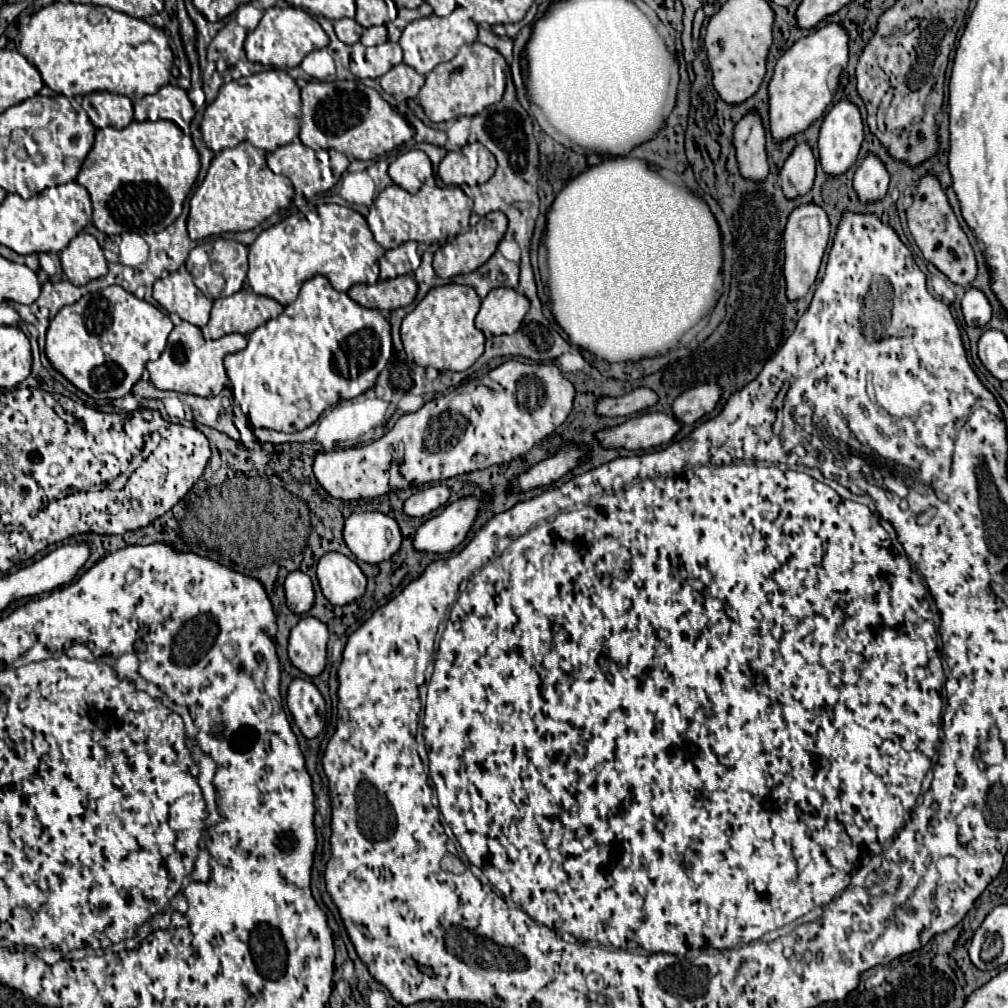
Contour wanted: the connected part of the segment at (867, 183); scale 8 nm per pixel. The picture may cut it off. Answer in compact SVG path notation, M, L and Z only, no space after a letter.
M869 154L853 176L853 188L859 196L859 202L871 204L881 200L887 192L887 184L889 184L889 174L885 170L885 164L877 160L877 156Z

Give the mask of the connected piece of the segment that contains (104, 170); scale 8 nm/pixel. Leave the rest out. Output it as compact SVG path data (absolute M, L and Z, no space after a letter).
M169 120L157 122L131 122L127 128L103 128L95 134L95 144L87 154L83 168L77 176L77 182L85 186L91 194L93 202L93 224L103 234L121 234L121 232L137 232L137 234L153 234L165 230L169 224L177 220L183 210L183 202L191 192L197 174L201 170L199 154L193 146L193 140L177 128L177 124Z

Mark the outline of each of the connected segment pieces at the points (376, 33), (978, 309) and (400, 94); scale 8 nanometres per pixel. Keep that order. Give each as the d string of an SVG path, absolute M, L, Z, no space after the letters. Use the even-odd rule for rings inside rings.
M385 26L367 28L361 36L363 46L377 46L377 44L383 44L383 42L387 42L387 28Z
M969 288L965 292L961 300L961 308L963 308L965 322L969 326L985 326L991 320L991 304L987 296L977 288Z
M397 64L387 74L383 74L379 82L381 82L381 88L387 94L395 96L397 100L409 100L419 94L421 86L425 84L425 76L417 74L407 64Z

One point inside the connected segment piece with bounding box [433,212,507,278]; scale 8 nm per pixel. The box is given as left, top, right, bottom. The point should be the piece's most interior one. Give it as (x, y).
(464, 253)

